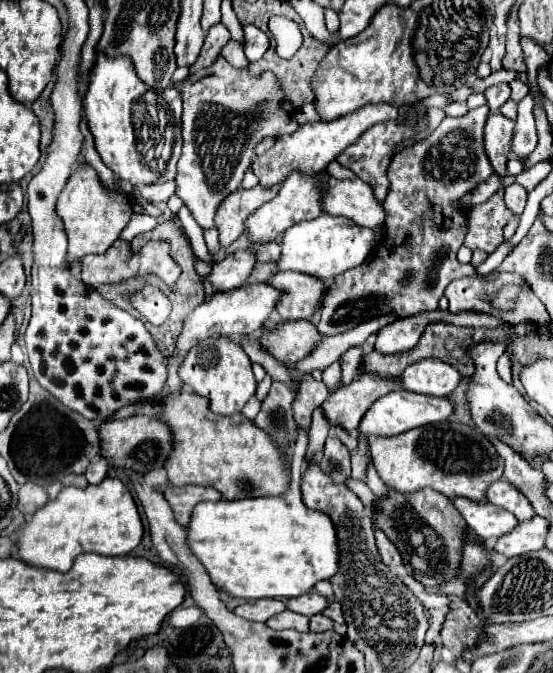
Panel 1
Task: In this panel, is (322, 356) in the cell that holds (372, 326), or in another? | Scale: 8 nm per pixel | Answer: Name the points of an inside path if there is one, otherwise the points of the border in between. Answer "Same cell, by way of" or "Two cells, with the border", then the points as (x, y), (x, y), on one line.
Same cell, by way of (347, 338)

